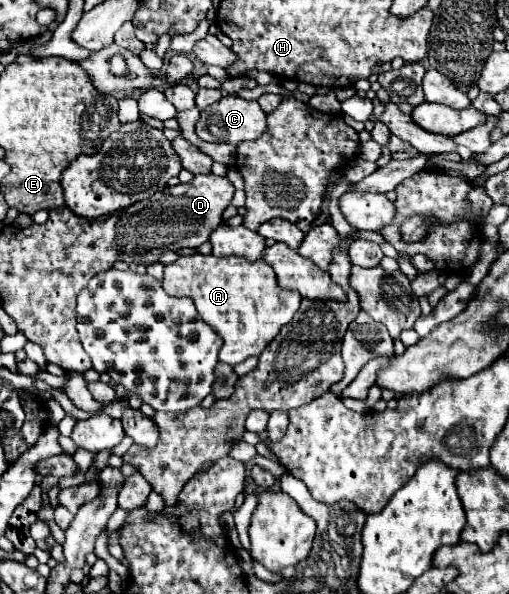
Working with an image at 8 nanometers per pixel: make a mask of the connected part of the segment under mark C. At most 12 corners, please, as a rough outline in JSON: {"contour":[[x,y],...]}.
{"contour":[[225,95],[201,111],[203,141],[257,139],[267,113],[257,101]]}

